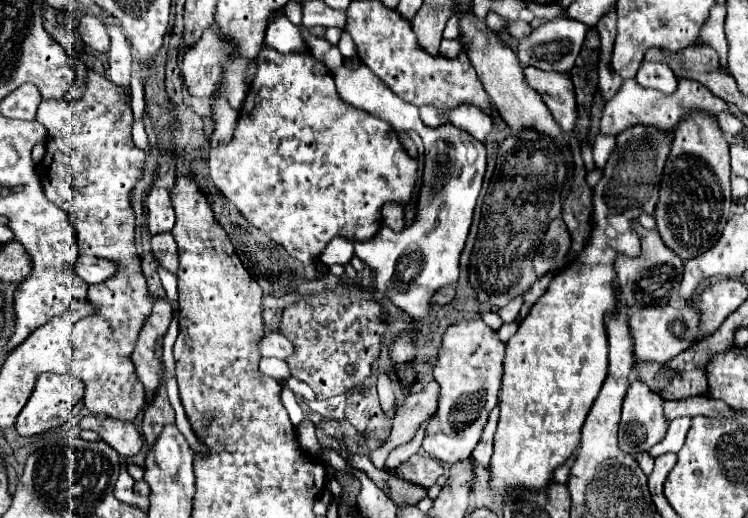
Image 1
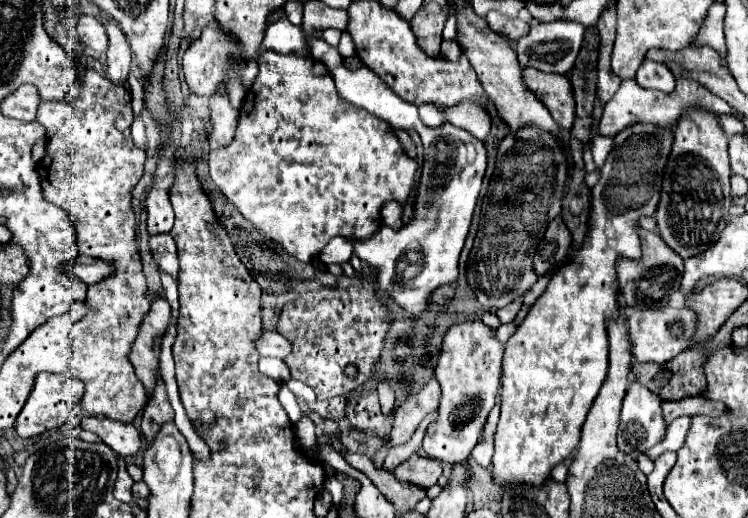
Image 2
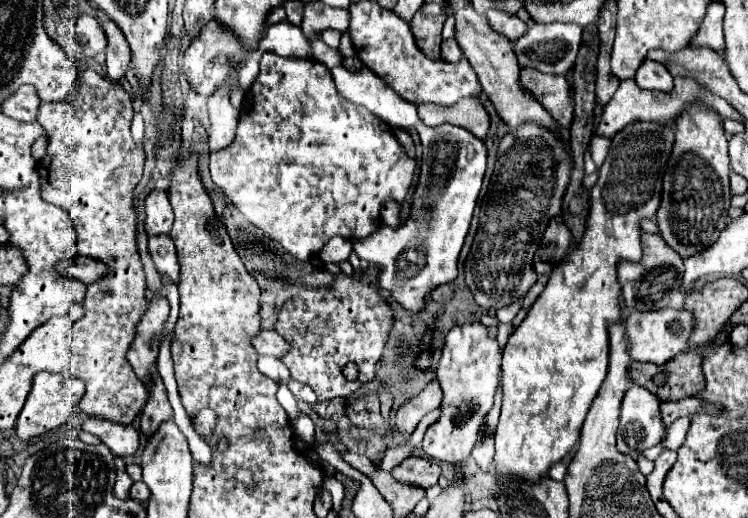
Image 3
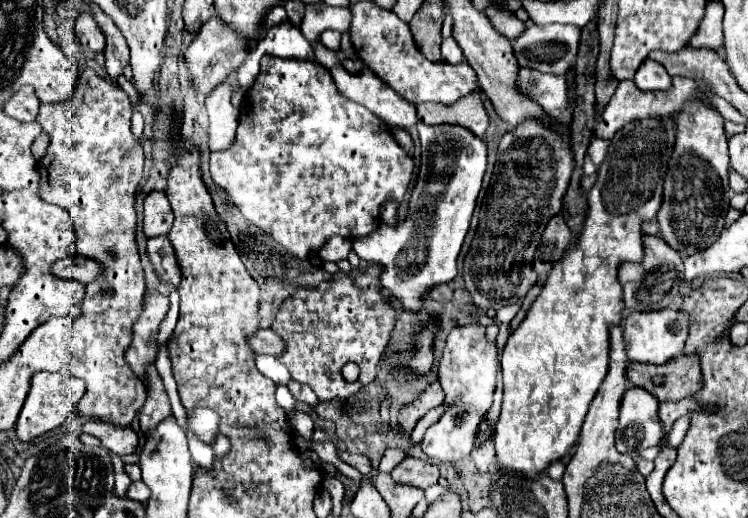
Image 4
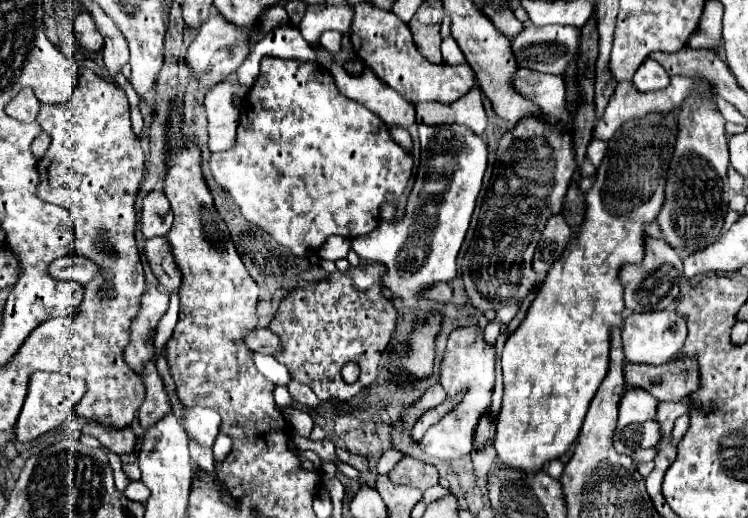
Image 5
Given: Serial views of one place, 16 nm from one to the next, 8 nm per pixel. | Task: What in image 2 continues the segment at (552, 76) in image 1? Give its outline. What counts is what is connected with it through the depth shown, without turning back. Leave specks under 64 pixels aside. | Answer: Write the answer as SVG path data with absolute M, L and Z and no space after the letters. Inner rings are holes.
M526 68L524 82L540 96L540 100L550 110L560 128L570 132L576 118L576 102L570 78L566 74L538 72L536 68Z

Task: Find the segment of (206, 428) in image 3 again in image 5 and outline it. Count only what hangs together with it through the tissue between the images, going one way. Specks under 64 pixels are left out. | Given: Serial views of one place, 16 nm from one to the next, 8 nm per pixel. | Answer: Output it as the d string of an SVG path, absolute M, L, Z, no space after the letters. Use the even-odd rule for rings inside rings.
M184 408L184 424L202 446L212 446L218 436L220 418L210 408Z

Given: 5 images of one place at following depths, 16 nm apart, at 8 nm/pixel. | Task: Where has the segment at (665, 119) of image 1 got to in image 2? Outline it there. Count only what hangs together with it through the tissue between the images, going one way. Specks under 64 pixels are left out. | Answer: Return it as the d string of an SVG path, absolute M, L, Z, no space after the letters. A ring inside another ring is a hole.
M676 78L676 90L672 92L672 96L664 92L656 92L656 90L644 90L636 84L636 80L624 80L618 92L614 94L614 98L604 106L604 114L600 120L600 134L616 136L616 132L622 132L624 128L636 122L652 122L660 128L672 128L684 116L684 112L696 106L712 114L732 114L732 108L728 106L728 102L714 96L708 88L704 88L702 84L690 78Z

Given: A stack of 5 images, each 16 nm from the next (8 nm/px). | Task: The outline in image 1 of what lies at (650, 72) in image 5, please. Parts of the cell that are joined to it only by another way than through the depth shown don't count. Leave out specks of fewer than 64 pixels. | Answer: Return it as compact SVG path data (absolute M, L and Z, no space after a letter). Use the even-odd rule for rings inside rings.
M642 62L636 80L644 88L654 88L664 94L674 94L678 88L678 78L670 70L668 64L658 64L658 62Z

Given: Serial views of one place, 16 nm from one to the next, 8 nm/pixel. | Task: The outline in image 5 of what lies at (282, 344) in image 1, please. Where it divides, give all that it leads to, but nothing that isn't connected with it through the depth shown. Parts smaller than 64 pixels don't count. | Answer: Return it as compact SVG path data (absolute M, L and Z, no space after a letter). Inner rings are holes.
M258 328L256 332L248 334L246 344L254 348L254 352L260 352L260 354L278 354L282 350L280 338L268 328Z

